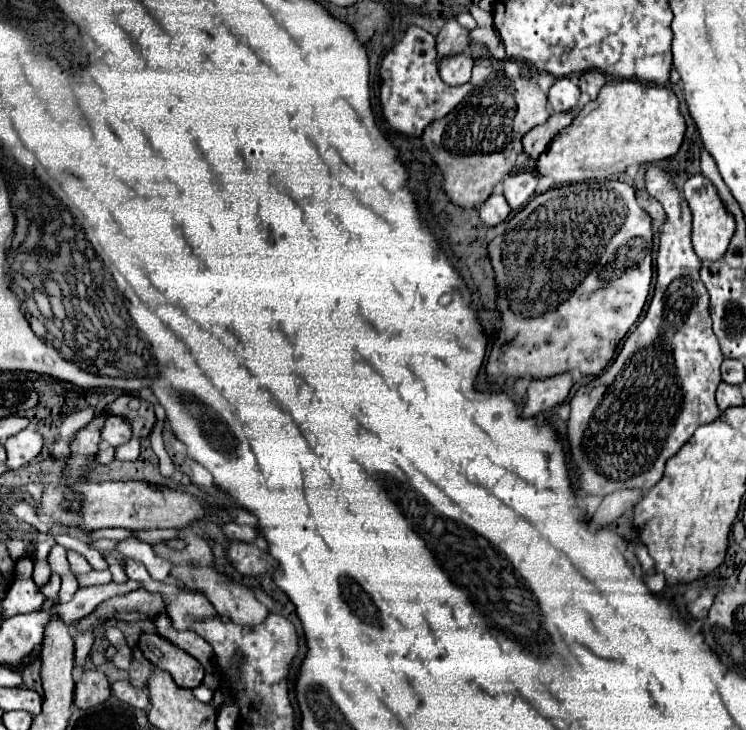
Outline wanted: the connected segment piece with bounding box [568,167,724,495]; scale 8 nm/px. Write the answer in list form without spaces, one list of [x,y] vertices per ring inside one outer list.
[[[658,167],[648,169],[646,189],[654,199],[662,203],[668,217],[660,233],[660,249],[656,257],[658,281],[654,297],[644,319],[626,337],[618,357],[604,369],[602,375],[582,385],[570,403],[570,455],[580,475],[582,491],[590,495],[610,495],[618,489],[648,491],[662,479],[666,461],[678,453],[678,449],[694,435],[694,431],[700,425],[712,423],[722,413],[716,405],[714,393],[720,383],[720,363],[724,357],[712,331],[706,287],[698,279],[700,259],[698,255],[694,255],[690,243],[690,209],[686,209],[686,203],[682,203],[682,193],[674,187],[672,179]]]

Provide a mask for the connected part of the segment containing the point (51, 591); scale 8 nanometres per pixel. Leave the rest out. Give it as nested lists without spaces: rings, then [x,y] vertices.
[[[52,573],[48,585],[42,589],[42,593],[48,597],[52,603],[58,601],[58,593],[61,587],[61,577],[57,573]]]

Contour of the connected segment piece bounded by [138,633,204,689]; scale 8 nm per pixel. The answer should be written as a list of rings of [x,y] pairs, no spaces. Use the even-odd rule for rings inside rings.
[[[142,633],[138,647],[150,663],[154,663],[158,669],[168,671],[174,683],[178,683],[180,687],[194,689],[202,683],[204,667],[200,665],[200,661],[196,661],[192,655],[188,655],[168,639],[154,633]]]

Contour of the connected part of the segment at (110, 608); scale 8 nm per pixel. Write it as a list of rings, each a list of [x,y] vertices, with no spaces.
[[[136,589],[120,597],[112,597],[102,601],[90,615],[76,623],[76,631],[80,633],[98,633],[100,625],[108,623],[110,619],[118,621],[140,621],[144,615],[164,613],[164,599],[158,593],[150,593],[146,589]]]

